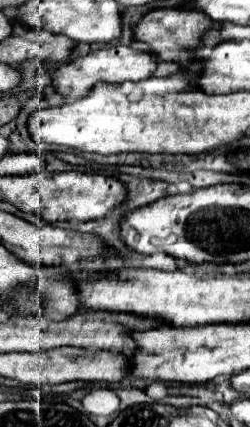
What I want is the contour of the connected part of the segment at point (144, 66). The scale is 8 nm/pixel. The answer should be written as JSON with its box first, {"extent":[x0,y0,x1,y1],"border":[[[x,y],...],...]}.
{"extent":[53,46,157,100],"border":[[[111,46],[111,48],[101,48],[97,52],[91,52],[87,56],[79,56],[73,62],[65,64],[61,70],[53,72],[53,86],[63,96],[75,100],[75,98],[85,98],[97,82],[107,82],[107,84],[139,82],[151,78],[155,70],[157,70],[157,56],[153,52],[141,52],[131,46]]]}

